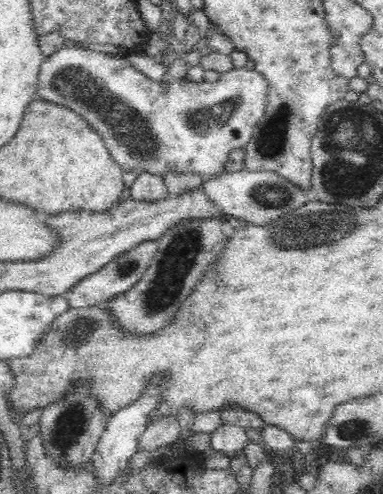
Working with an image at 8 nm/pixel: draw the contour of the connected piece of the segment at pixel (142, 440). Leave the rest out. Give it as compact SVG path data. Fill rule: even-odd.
M158 417L157 419L148 422L148 426L142 432L142 436L138 438L138 450L153 451L160 446L172 444L183 436L178 417Z

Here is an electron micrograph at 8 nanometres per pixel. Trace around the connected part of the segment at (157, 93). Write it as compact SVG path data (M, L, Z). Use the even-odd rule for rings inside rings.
M69 44L60 48L56 54L50 54L42 62L37 98L64 105L90 122L90 126L98 134L102 134L110 157L124 172L133 170L139 175L148 171L151 174L166 176L167 172L178 171L181 174L202 174L206 178L225 174L222 164L230 159L234 150L246 149L255 127L266 113L266 77L256 71L256 68L247 70L242 67L222 73L218 80L212 83L172 82L165 87L161 87L161 84L162 81L152 81L140 71L136 71L125 59L125 55L119 54L114 57L108 53L72 47L72 44Z

